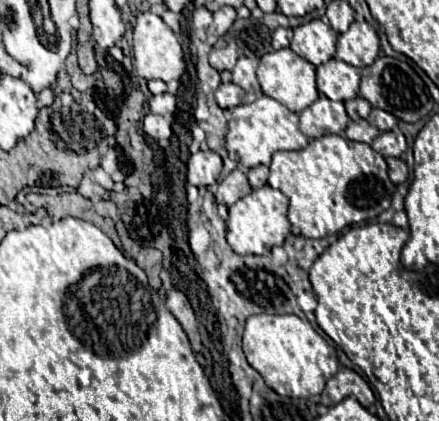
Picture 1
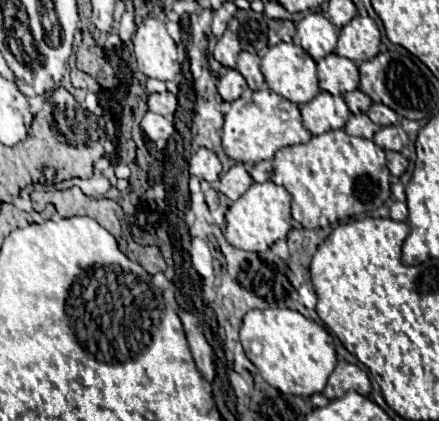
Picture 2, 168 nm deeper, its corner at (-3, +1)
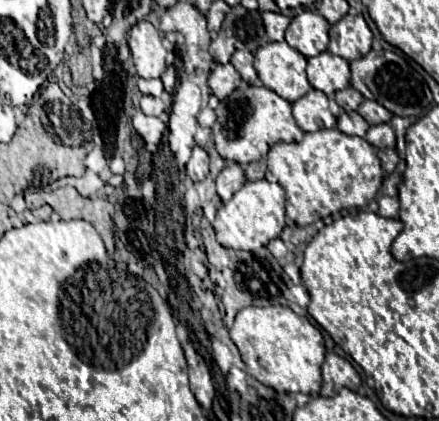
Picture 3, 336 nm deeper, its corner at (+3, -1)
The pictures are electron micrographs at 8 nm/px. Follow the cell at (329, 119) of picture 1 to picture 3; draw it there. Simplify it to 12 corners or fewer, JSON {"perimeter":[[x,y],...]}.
{"perimeter":[[318,89],[292,103],[302,131],[336,127],[343,109]]}

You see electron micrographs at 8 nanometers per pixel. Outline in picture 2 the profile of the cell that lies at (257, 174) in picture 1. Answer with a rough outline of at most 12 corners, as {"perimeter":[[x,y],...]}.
{"perimeter":[[260,161],[250,167],[256,183],[268,181],[272,161]]}

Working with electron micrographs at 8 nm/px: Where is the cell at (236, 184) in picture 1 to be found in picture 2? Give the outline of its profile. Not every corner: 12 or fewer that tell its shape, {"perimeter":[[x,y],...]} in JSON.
{"perimeter":[[242,163],[220,177],[218,191],[236,201],[254,179]]}

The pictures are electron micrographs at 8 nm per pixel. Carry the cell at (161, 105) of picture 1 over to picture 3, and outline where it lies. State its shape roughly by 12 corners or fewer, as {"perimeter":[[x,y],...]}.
{"perimeter":[[144,95],[140,109],[146,115],[160,117],[168,111],[166,103],[158,97]]}

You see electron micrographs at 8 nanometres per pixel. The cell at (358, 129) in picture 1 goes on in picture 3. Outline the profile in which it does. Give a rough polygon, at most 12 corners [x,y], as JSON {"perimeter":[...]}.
{"perimeter":[[356,111],[338,117],[338,129],[364,137],[368,123]]}

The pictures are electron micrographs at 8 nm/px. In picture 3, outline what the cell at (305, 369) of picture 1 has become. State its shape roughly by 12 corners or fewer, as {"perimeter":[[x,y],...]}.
{"perimeter":[[246,307],[230,339],[278,393],[318,395],[322,333],[290,307]]}

